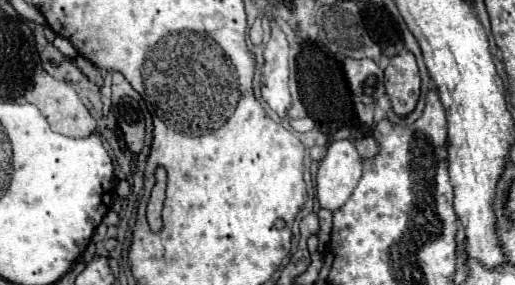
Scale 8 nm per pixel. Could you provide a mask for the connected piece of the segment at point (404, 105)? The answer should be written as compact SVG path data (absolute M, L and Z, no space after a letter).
M401 52L391 58L385 68L385 88L397 116L405 118L415 110L421 94L421 78L411 52Z

